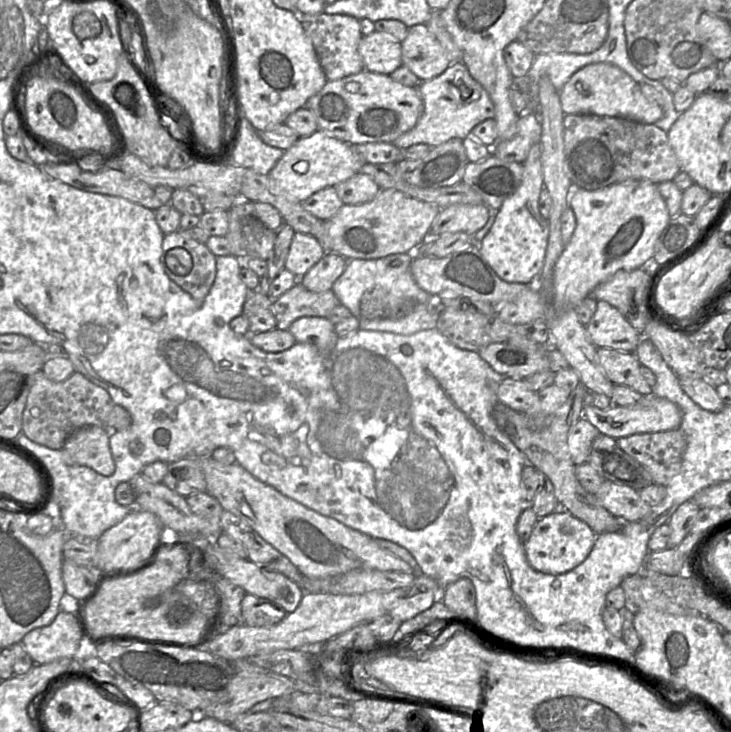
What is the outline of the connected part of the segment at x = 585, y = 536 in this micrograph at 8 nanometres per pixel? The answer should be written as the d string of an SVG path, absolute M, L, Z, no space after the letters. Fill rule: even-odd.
M558 508L536 522L529 539L524 543L526 559L529 565L540 573L564 574L587 558L596 536L585 522L574 517L565 509Z

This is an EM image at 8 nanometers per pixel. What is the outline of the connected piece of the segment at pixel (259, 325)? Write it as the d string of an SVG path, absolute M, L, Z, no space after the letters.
M258 291L249 292L243 315L249 322L249 333L262 333L276 328L276 319L272 309L272 299Z

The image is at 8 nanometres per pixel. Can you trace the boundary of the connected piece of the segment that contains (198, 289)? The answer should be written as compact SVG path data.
M180 231L167 234L163 239L160 261L172 281L196 301L204 301L216 278L216 256L206 244L185 237Z

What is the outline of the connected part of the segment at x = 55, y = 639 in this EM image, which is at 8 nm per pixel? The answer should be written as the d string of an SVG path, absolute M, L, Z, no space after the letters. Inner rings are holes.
M61 610L52 623L31 630L21 643L35 664L50 663L60 658L77 658L85 647L72 610Z

